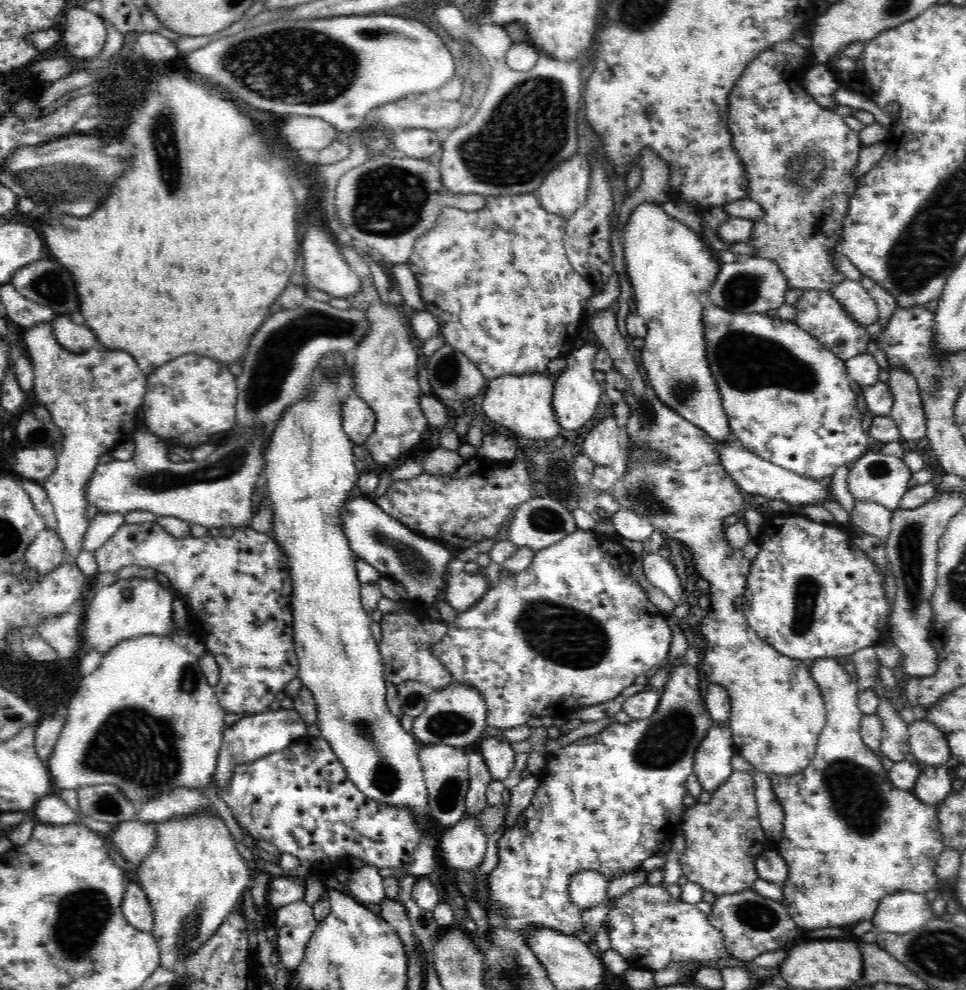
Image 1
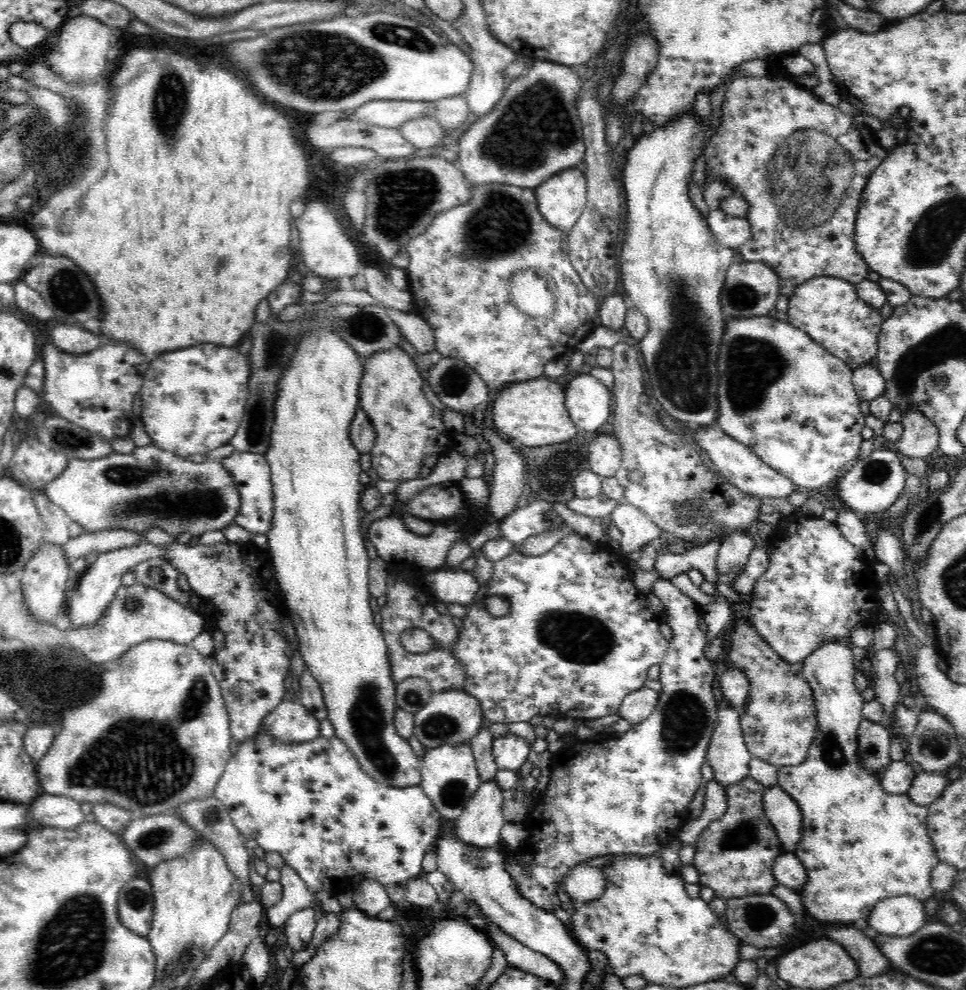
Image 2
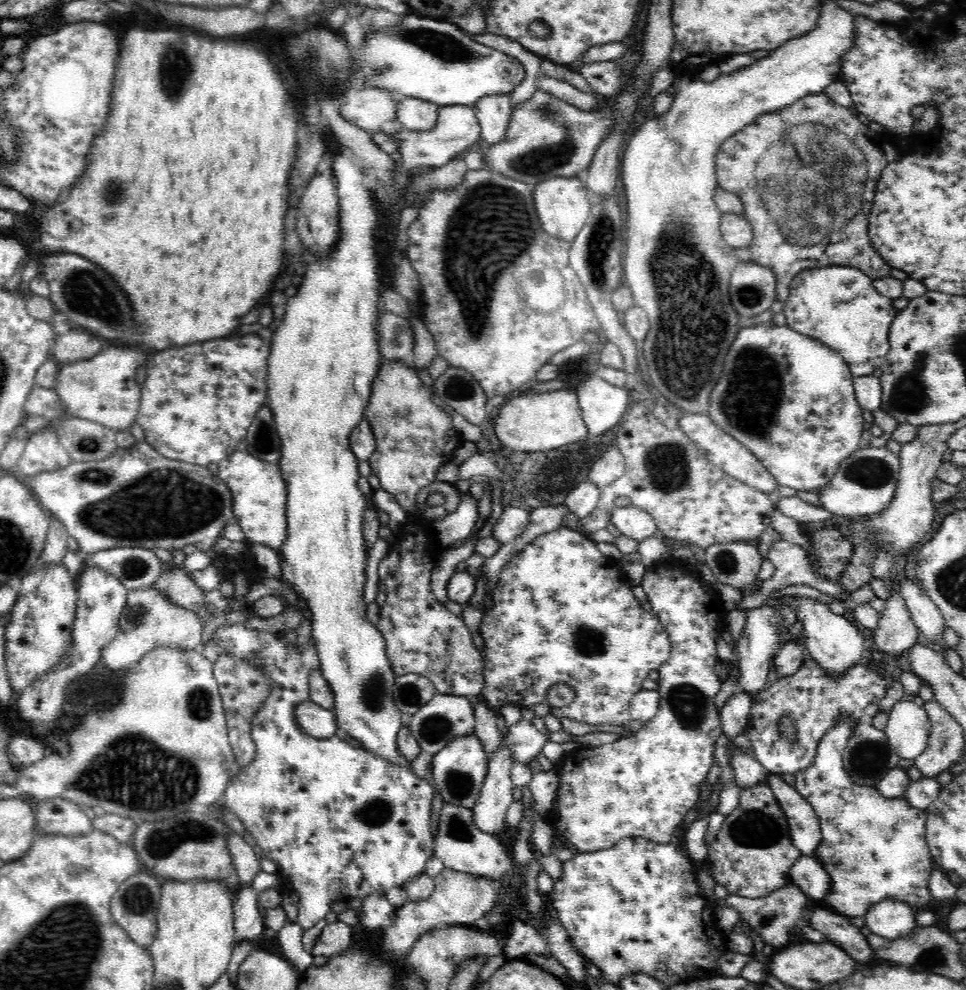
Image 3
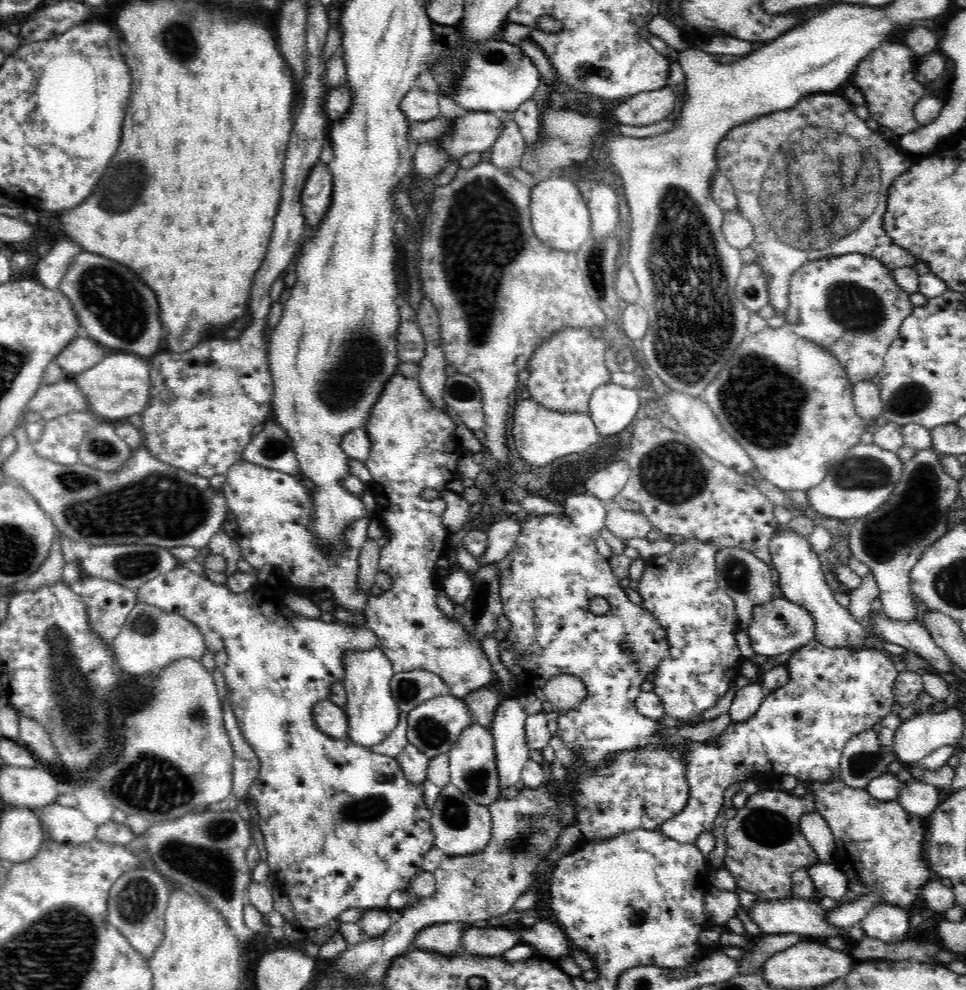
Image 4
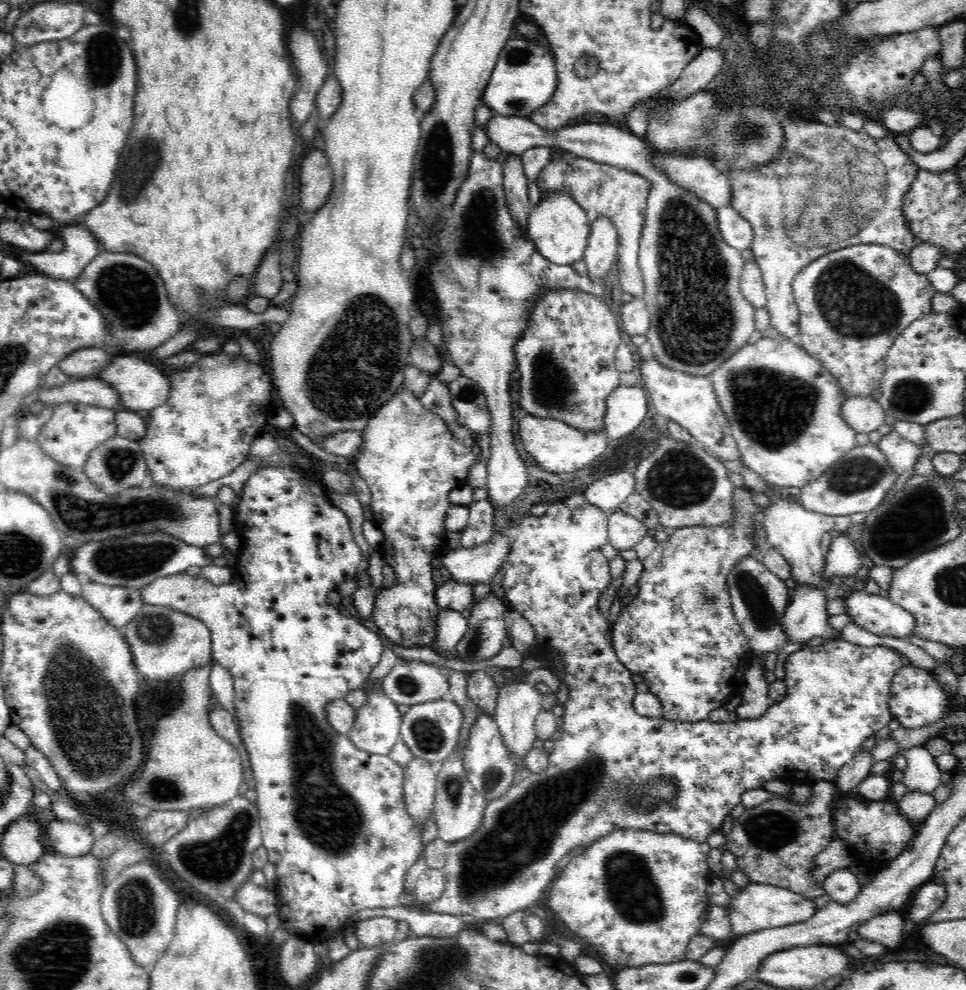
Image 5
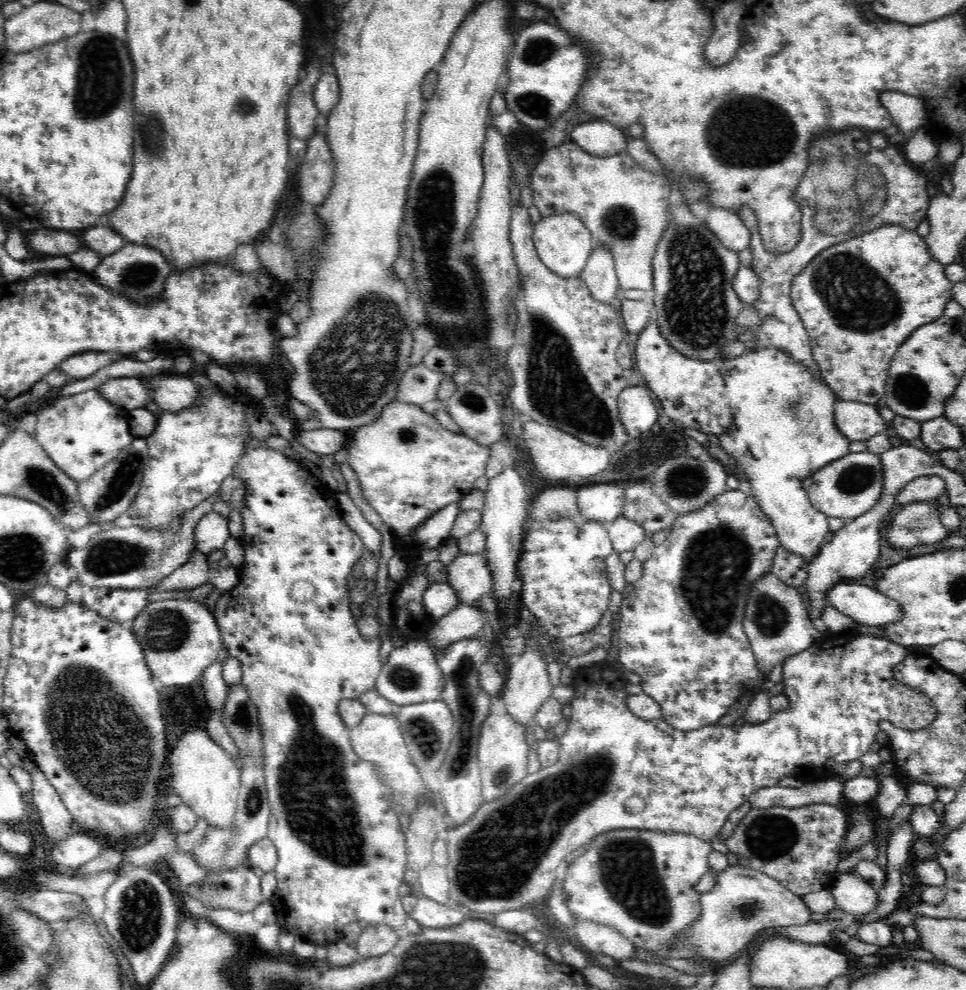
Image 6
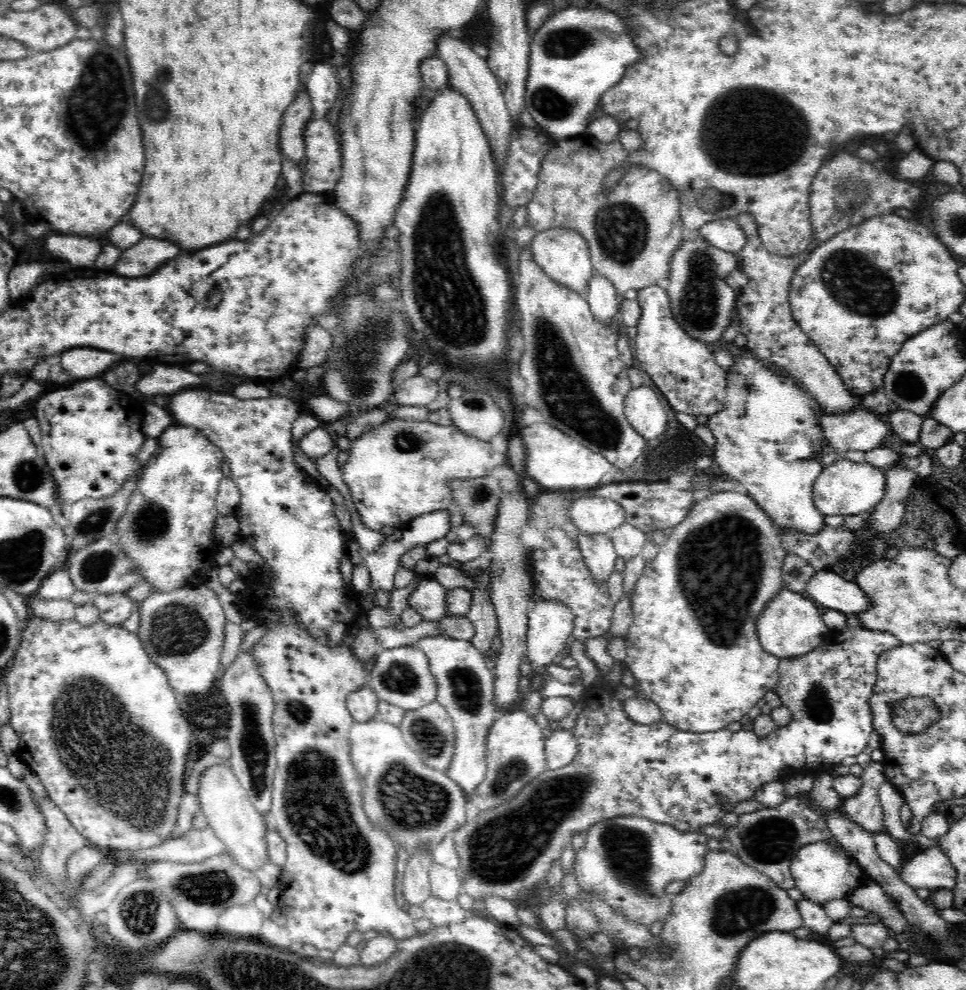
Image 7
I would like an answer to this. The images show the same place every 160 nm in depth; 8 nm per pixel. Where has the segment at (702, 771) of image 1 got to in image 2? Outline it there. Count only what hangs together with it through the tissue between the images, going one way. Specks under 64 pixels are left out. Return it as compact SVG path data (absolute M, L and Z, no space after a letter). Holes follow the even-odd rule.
M726 704L718 710L718 725L710 740L706 762L712 767L714 779L724 787L743 782L750 775L748 762L752 756L742 736L741 716Z

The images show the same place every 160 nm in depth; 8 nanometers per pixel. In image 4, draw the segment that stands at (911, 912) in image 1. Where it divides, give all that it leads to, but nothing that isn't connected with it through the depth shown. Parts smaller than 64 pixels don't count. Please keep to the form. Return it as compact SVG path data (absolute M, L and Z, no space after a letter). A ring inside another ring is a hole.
M890 903L874 906L861 924L866 937L876 938L884 944L904 940L911 928L907 908Z

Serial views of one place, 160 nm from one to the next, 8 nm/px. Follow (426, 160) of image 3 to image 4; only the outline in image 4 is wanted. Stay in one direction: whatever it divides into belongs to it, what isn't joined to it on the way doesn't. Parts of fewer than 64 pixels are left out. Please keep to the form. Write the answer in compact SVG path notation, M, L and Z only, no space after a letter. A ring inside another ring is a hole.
M468 111L454 120L454 130L438 138L438 145L448 151L450 162L465 154L486 152L504 130L500 113Z

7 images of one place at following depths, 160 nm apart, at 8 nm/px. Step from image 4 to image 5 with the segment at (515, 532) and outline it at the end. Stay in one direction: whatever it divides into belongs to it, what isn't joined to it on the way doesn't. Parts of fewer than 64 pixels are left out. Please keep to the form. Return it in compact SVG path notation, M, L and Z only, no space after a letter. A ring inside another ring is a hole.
M494 532L493 537L478 547L450 549L444 545L435 554L448 569L451 578L462 584L489 584L501 569L511 550L511 545L502 532Z

